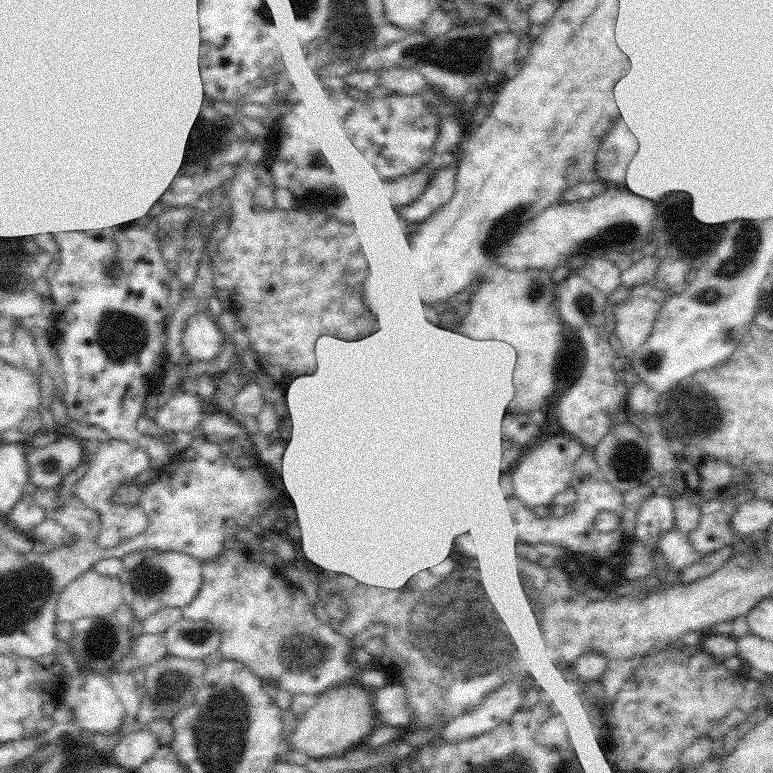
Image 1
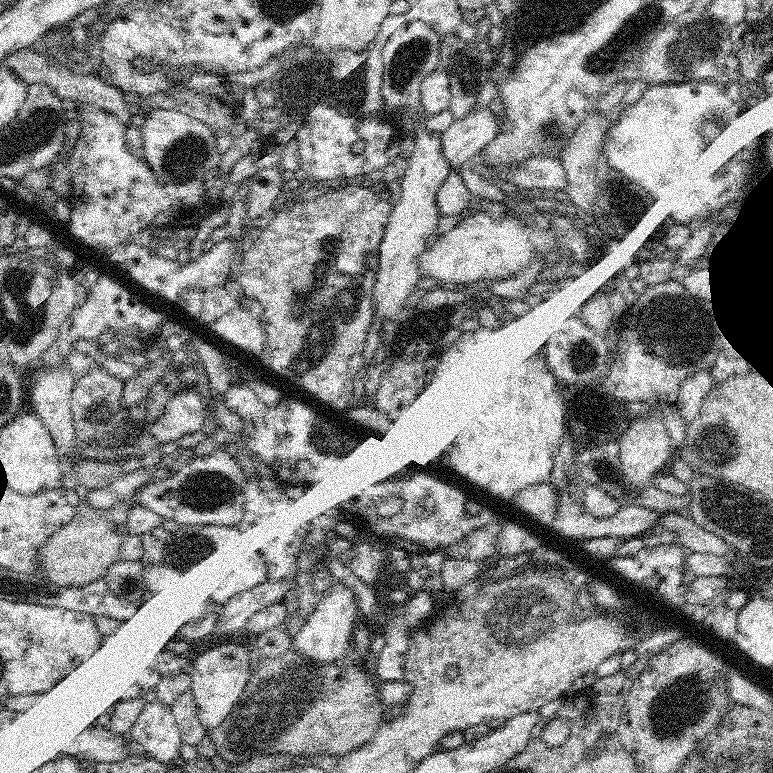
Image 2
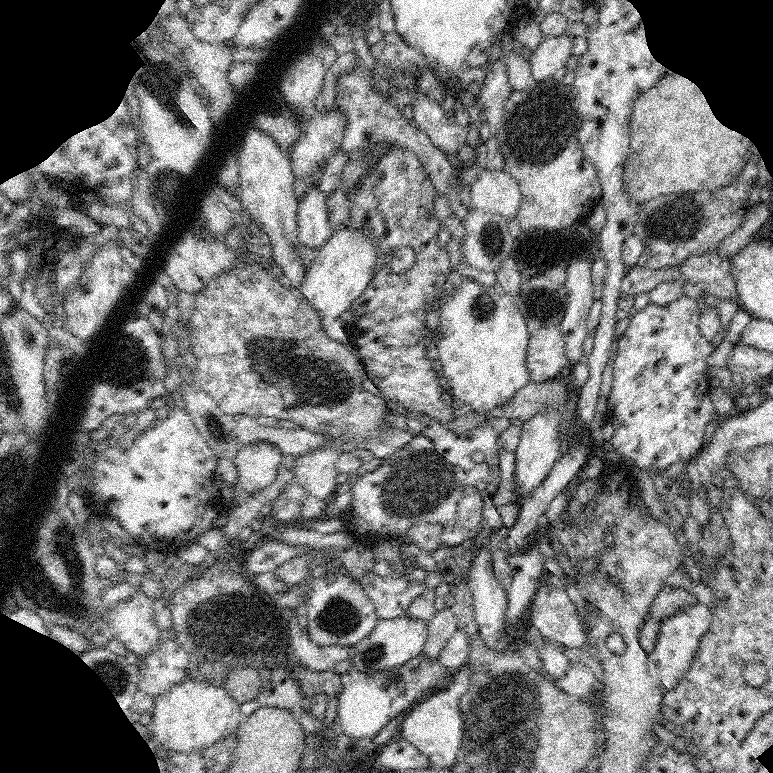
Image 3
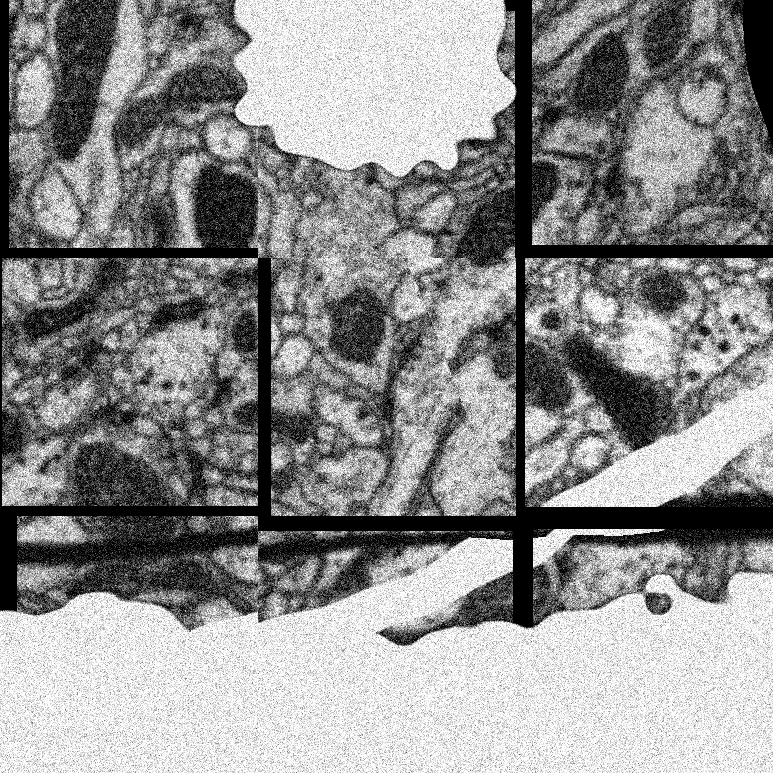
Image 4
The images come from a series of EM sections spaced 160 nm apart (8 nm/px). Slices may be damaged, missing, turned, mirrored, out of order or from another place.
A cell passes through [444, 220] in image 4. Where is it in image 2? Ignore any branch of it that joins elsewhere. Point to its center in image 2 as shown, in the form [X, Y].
[451, 196]

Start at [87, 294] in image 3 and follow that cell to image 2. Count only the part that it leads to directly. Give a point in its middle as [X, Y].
[210, 110]

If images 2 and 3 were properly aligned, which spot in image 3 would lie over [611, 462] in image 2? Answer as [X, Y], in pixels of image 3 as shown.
[561, 281]

